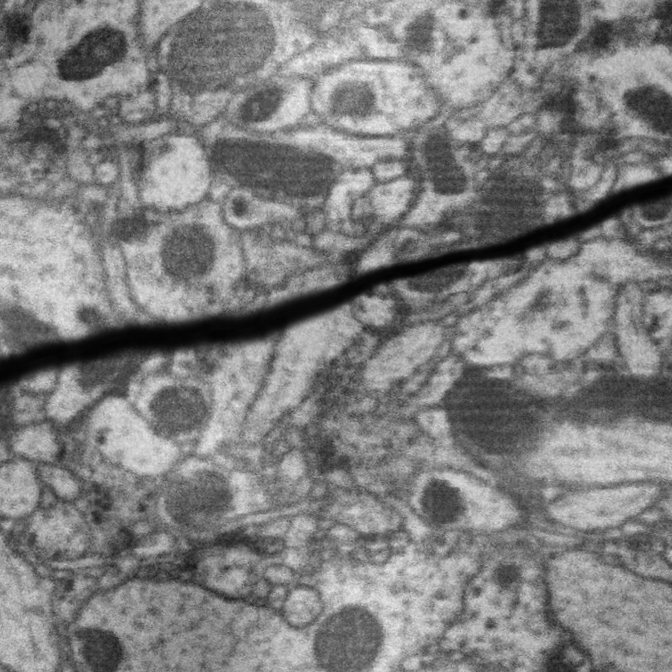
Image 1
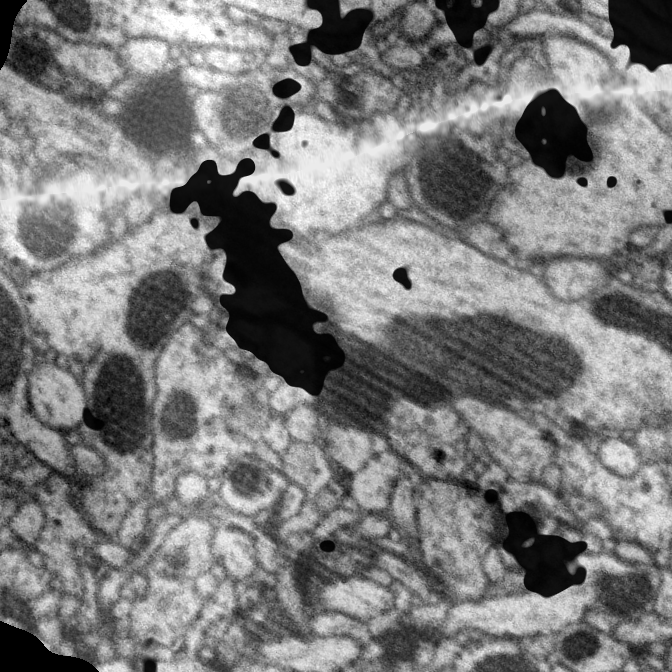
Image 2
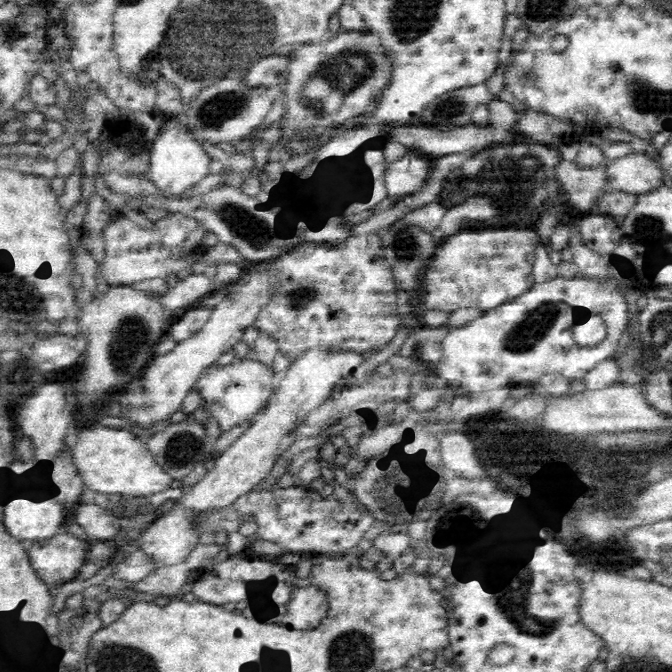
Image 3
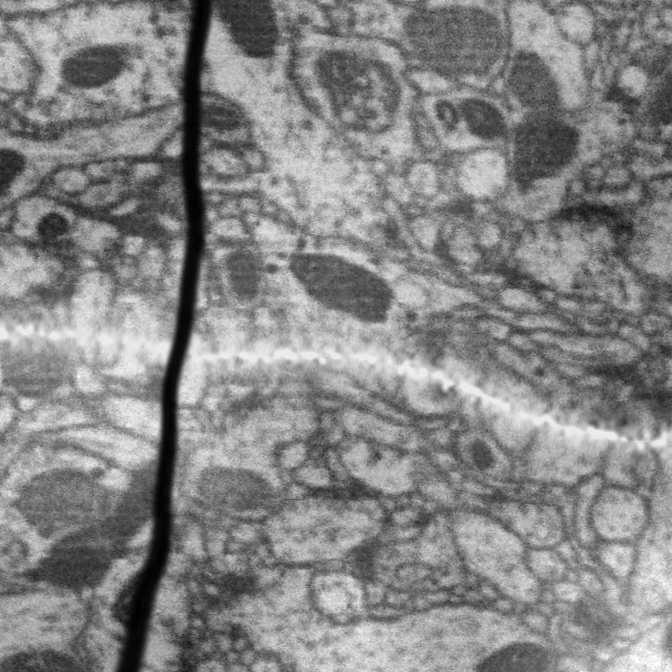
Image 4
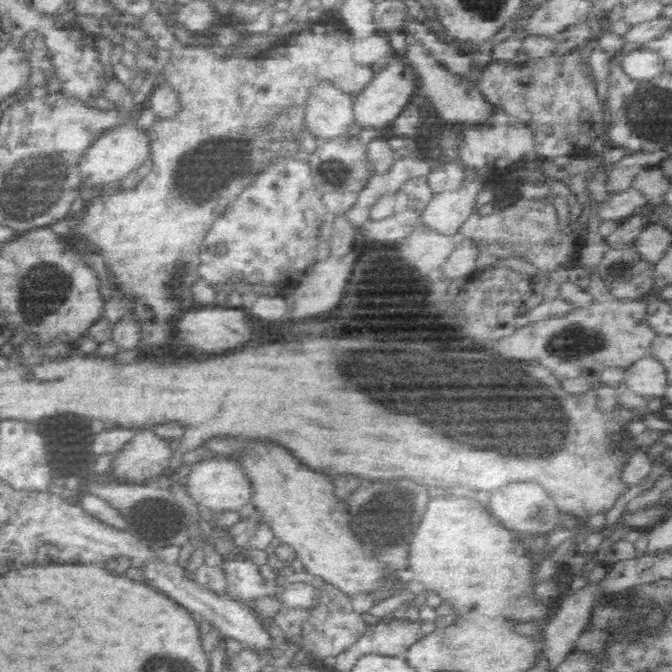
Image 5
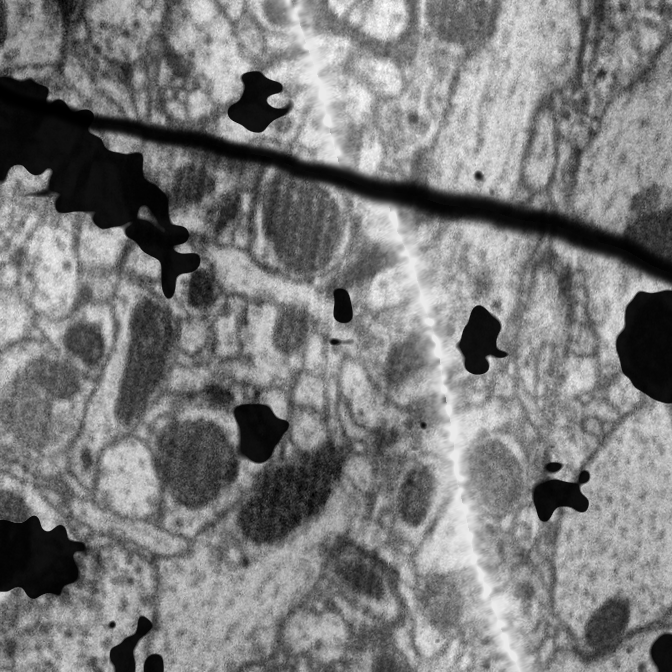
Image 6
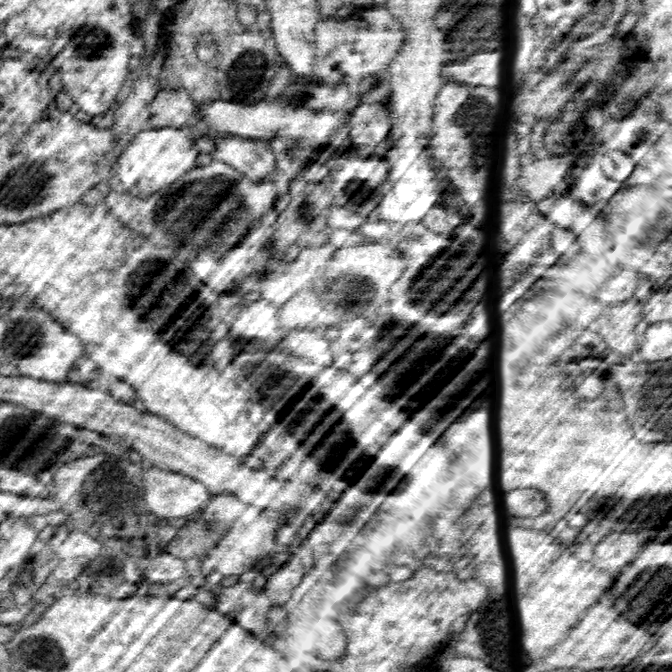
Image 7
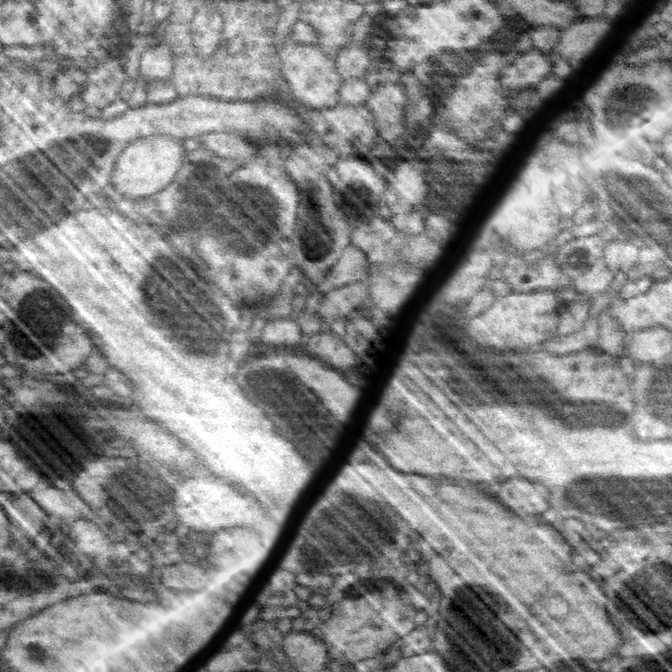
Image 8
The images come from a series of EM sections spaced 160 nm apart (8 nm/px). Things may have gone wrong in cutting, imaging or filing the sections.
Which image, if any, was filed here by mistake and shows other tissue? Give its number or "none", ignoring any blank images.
none

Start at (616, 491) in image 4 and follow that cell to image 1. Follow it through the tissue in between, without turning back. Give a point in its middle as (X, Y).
(14, 489)

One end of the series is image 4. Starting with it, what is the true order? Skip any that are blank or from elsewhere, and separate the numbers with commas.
4, 3, 1, 6, 7, 8, 2, 5

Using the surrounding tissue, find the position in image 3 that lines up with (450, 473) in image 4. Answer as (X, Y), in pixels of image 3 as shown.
(205, 475)

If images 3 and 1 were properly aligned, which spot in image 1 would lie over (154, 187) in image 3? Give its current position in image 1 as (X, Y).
(159, 210)

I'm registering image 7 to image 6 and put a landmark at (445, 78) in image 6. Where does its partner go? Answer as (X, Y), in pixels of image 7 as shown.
(610, 399)

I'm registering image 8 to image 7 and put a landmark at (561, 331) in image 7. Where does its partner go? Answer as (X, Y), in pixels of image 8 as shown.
(558, 322)

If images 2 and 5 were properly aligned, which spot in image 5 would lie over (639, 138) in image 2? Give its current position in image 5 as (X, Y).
(516, 663)

